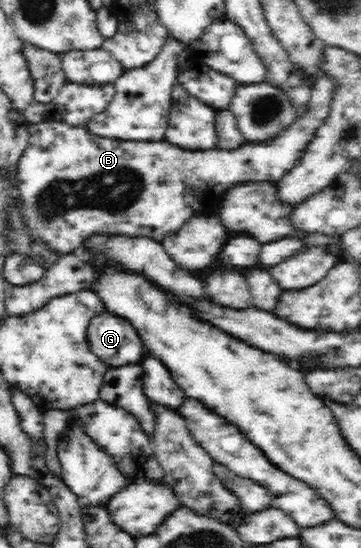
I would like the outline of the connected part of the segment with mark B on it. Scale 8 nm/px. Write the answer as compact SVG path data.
M324 74L322 78L313 82L306 106L303 107L303 110L300 110L298 116L293 121L289 122L289 124L281 130L281 133L263 141L248 141L244 146L238 147L236 150L215 148L215 150L197 150L193 152L193 150L183 150L183 148L179 148L177 144L169 144L165 139L157 141L129 141L95 136L95 134L89 134L89 132L85 130L85 126L71 126L69 123L63 121L45 119L40 123L30 123L28 126L31 132L29 145L18 166L18 190L20 190L20 195L24 199L25 211L29 214L28 222L31 222L32 234L44 238L49 243L49 246L52 246L53 250L67 254L71 253L75 247L80 245L85 238L94 235L129 236L129 238L137 238L137 236L147 236L147 238L149 238L149 236L151 236L151 239L162 243L168 240L169 237L172 237L172 234L175 234L183 225L191 220L191 218L187 218L187 206L193 208L193 202L191 202L191 200L197 200L197 198L195 198L197 194L193 194L193 192L209 192L209 190L211 190L209 186L215 186L215 184L219 184L219 192L248 182L277 184L289 170L297 164L297 161L299 161L301 156L305 153L311 140L315 138L317 129L328 120L329 114L331 114L333 100L335 100L337 92L340 92L341 86L343 85L341 79L337 79L336 75Z

